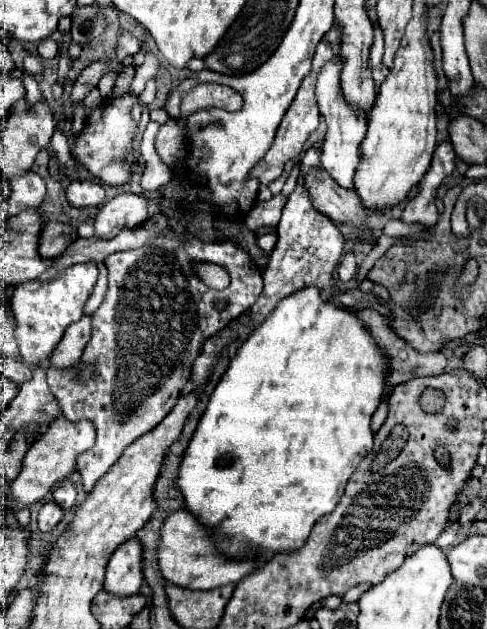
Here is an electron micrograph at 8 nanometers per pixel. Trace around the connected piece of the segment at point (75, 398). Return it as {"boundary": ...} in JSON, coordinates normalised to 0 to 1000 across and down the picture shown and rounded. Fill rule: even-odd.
{"boundary":[[[326,377],[326,380],[302,386],[302,390],[290,393],[290,396],[265,396],[265,399],[253,399],[253,402],[244,399],[244,402],[224,405],[224,412],[216,412],[216,424],[224,428],[224,463],[220,463],[220,469],[216,469],[207,488],[203,488],[203,491],[195,494],[195,501],[191,501],[191,533],[187,533],[187,542],[179,545],[175,561],[170,561],[170,568],[166,568],[166,577],[199,577],[199,596],[195,596],[187,606],[179,606],[179,609],[154,609],[154,606],[150,606],[150,596],[129,596],[129,590],[117,587],[117,583],[109,583],[109,580],[97,587],[97,609],[101,609],[101,618],[105,618],[105,625],[117,631],[129,660],[133,660],[142,669],[187,666],[187,669],[195,672],[195,682],[199,682],[199,704],[195,704],[195,711],[183,714],[183,717],[175,717],[175,720],[162,723],[162,730],[158,730],[158,749],[166,752],[170,777],[175,777],[179,787],[191,781],[195,768],[240,736],[240,730],[253,723],[253,717],[257,717],[277,698],[285,698],[290,692],[298,692],[302,685],[310,685],[310,682],[359,647],[359,641],[363,641],[372,622],[380,618],[380,609],[388,606],[396,577],[400,577],[400,571],[405,571],[405,564],[409,564],[409,558],[413,558],[413,552],[417,552],[417,539],[421,539],[425,533],[441,533],[441,529],[454,526],[470,510],[478,510],[478,507],[487,507],[495,498],[503,498],[503,494],[528,479],[528,472],[532,472],[536,463],[540,463],[536,428],[524,421],[524,415],[520,415],[495,393],[487,393],[478,383],[466,383],[466,380],[450,380],[450,383],[441,383],[441,386],[421,386],[421,383],[405,380],[405,377],[396,377],[388,386],[376,390],[376,386],[368,386],[359,377]],[[388,415],[425,415],[425,418],[446,418],[446,421],[462,424],[462,428],[470,431],[470,437],[474,437],[474,453],[470,453],[462,463],[441,463],[441,459],[421,456],[421,453],[392,434]],[[466,472],[470,472],[466,488],[462,488],[462,491],[446,491],[441,479],[446,479],[446,475],[466,475]]]}

